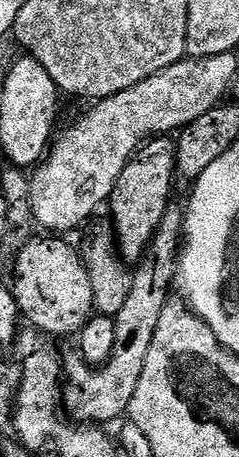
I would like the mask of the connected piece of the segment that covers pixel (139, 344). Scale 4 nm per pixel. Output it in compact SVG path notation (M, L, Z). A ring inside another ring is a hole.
M172 202L165 210L165 218L161 218L161 226L155 231L155 236L142 260L138 261L137 271L133 276L133 287L129 294L127 307L121 309L113 319L116 322L116 344L111 357L102 366L92 366L83 356L74 354L65 360L65 383L61 388L61 404L67 407L72 421L86 422L88 425L107 426L110 420L126 413L133 402L133 393L137 391L137 382L141 382L141 370L145 370L145 354L149 354L149 342L153 342L153 334L157 330L157 321L161 318L161 310L169 302L173 285L177 280L177 265L181 259L181 233L185 228L185 212L178 203Z

